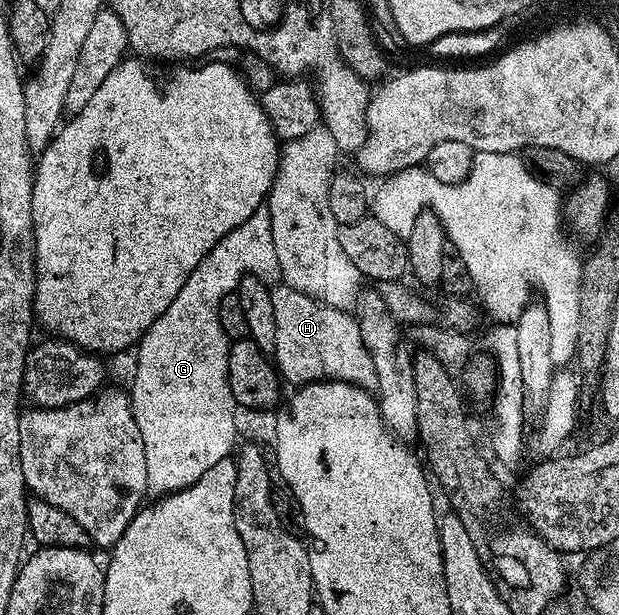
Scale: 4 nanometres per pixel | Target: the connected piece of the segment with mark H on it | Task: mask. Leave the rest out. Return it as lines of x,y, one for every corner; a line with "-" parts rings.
283,284
272,290
274,304
274,365
285,383
293,382
299,388
309,382
353,382
369,392
376,389
376,372
374,360
364,347
360,323
347,310
327,306
324,302
314,300
302,292

